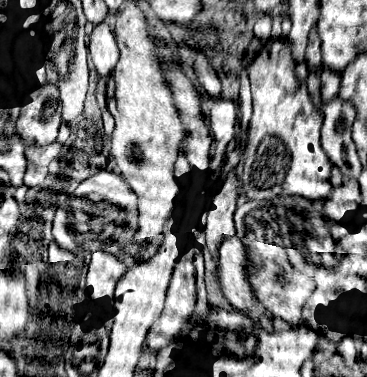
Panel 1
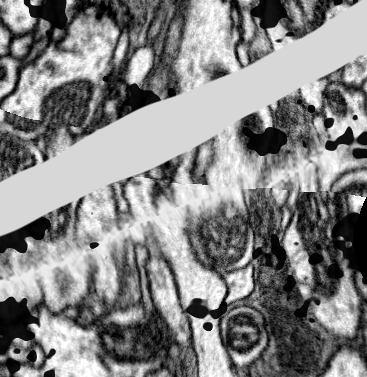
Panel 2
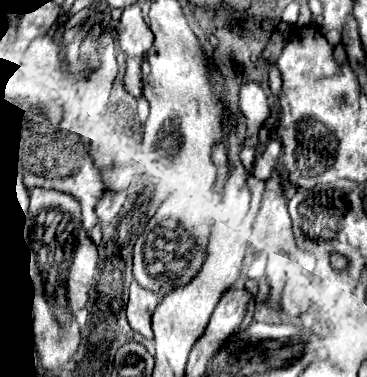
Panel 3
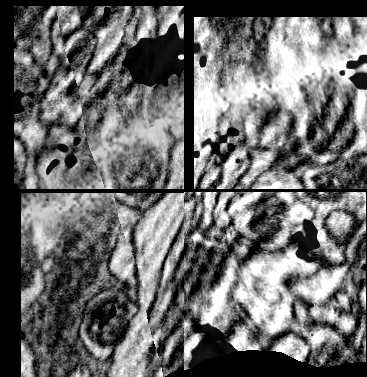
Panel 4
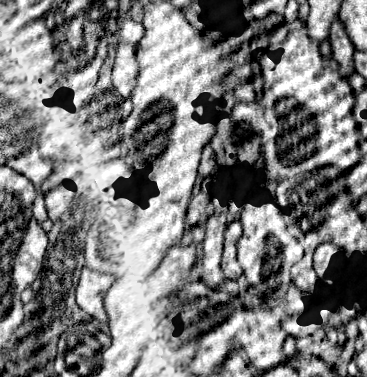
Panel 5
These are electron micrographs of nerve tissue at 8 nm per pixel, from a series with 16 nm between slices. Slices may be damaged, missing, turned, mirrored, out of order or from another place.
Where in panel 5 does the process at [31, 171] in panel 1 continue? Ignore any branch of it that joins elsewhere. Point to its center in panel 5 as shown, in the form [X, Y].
[59, 199]

